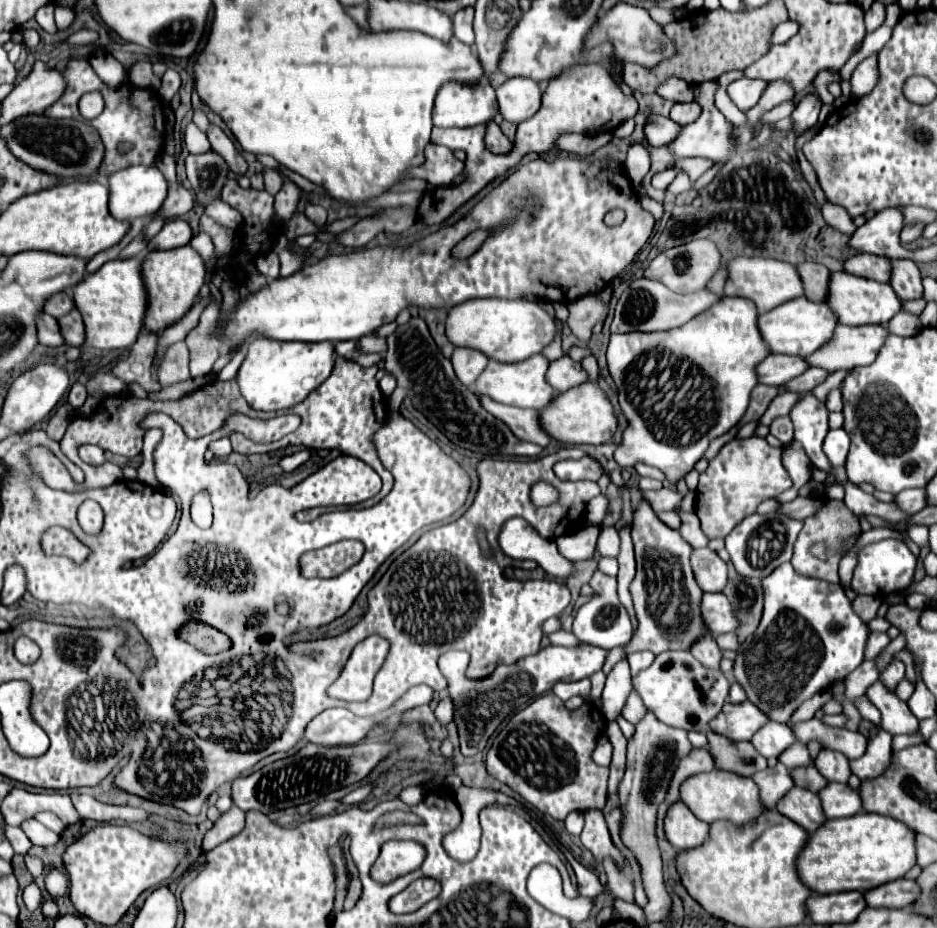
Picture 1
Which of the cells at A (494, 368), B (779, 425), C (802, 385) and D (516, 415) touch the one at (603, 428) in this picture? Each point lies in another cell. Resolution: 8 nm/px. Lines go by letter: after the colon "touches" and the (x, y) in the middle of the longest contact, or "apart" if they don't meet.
A: touches (548, 403)
B: apart
C: apart
D: touches (542, 428)

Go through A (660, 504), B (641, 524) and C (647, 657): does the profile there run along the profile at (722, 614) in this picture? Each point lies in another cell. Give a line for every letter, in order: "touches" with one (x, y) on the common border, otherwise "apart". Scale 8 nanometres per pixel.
A: apart
B: touches (700, 615)
C: apart

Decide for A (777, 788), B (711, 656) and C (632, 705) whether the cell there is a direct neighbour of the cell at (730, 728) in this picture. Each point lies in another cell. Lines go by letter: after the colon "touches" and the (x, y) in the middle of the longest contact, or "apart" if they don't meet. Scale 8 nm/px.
A: apart
B: apart
C: apart

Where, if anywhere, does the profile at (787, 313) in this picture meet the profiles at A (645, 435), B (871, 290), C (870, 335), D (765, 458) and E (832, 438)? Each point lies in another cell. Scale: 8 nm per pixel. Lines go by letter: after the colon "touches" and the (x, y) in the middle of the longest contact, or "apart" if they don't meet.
A: touches (760, 334)
B: touches (832, 312)
C: touches (824, 343)
D: apart
E: apart

